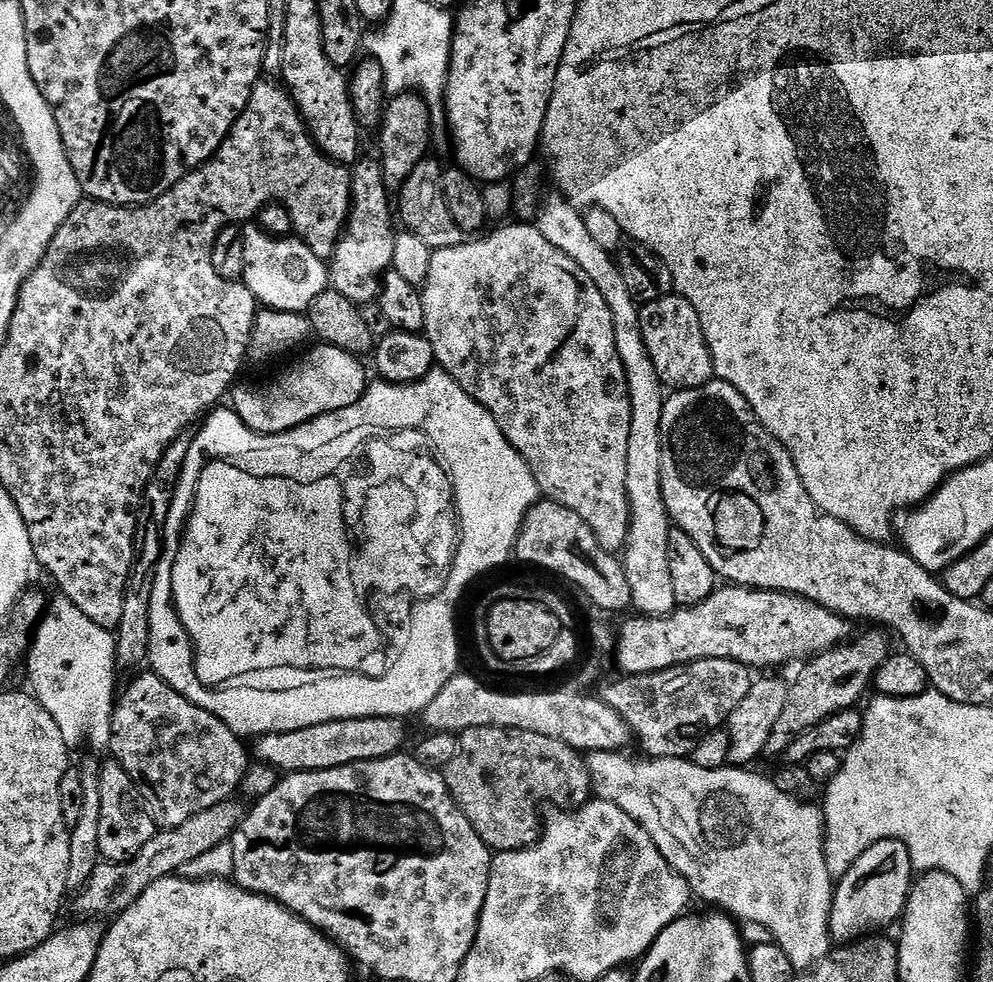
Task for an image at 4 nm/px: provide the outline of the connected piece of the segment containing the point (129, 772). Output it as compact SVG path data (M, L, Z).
M115 758L109 760L109 764L105 763L100 770L100 854L105 861L125 864L142 850L142 846L146 846L146 842L150 842L150 838L156 836L158 804L153 797L152 789L144 783L143 779L134 775L133 769L127 763Z

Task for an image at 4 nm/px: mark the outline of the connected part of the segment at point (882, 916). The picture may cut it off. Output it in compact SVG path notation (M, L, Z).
M886 839L866 850L835 887L830 933L835 943L845 944L884 930L903 917L916 878L911 845L901 839Z

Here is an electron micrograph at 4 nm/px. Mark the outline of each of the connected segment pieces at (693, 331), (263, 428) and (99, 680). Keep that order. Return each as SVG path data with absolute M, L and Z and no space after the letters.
M675 294L676 296L664 296L656 304L656 313L652 320L656 323L656 344L664 356L656 356L654 363L663 379L668 380L676 390L686 388L697 388L707 384L714 376L713 351L709 348L709 339L705 335L704 323L701 320L701 312L687 296Z
M320 342L317 345L317 348L309 347L301 360L293 359L293 364L277 380L270 381L261 390L257 400L241 406L243 419L251 425L255 433L289 432L292 428L301 428L304 423L322 414L354 406L354 402L362 398L370 383L368 372L360 361L363 359L357 353L334 344Z
M58 596L51 601L44 619L37 625L26 657L39 703L60 728L81 728L96 748L107 749L112 743L119 665L116 640L117 635L92 617L77 600Z

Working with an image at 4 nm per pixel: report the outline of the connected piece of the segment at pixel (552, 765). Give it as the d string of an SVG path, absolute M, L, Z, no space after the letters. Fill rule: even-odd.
M472 728L463 733L460 750L464 776L468 779L468 796L472 799L477 814L480 815L479 823L482 825L484 841L493 850L513 852L516 848L526 848L536 843L542 835L540 811L543 810L547 800L564 804L572 796L571 803L579 806L588 803L594 792L589 761L583 760L585 757L566 742L548 737L546 734L518 728Z

